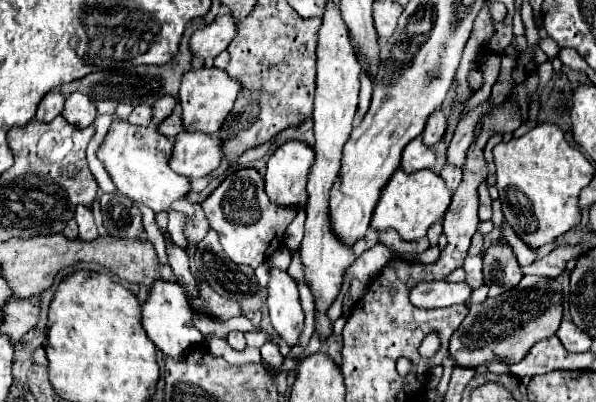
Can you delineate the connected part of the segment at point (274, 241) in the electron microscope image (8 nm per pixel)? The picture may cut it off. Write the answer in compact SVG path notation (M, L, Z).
M253 168L235 170L229 174L203 202L203 210L207 214L209 226L219 232L227 258L231 258L235 264L247 264L251 268L267 262L267 258L283 244L283 234L295 218L293 208L271 204L263 188L263 178Z

